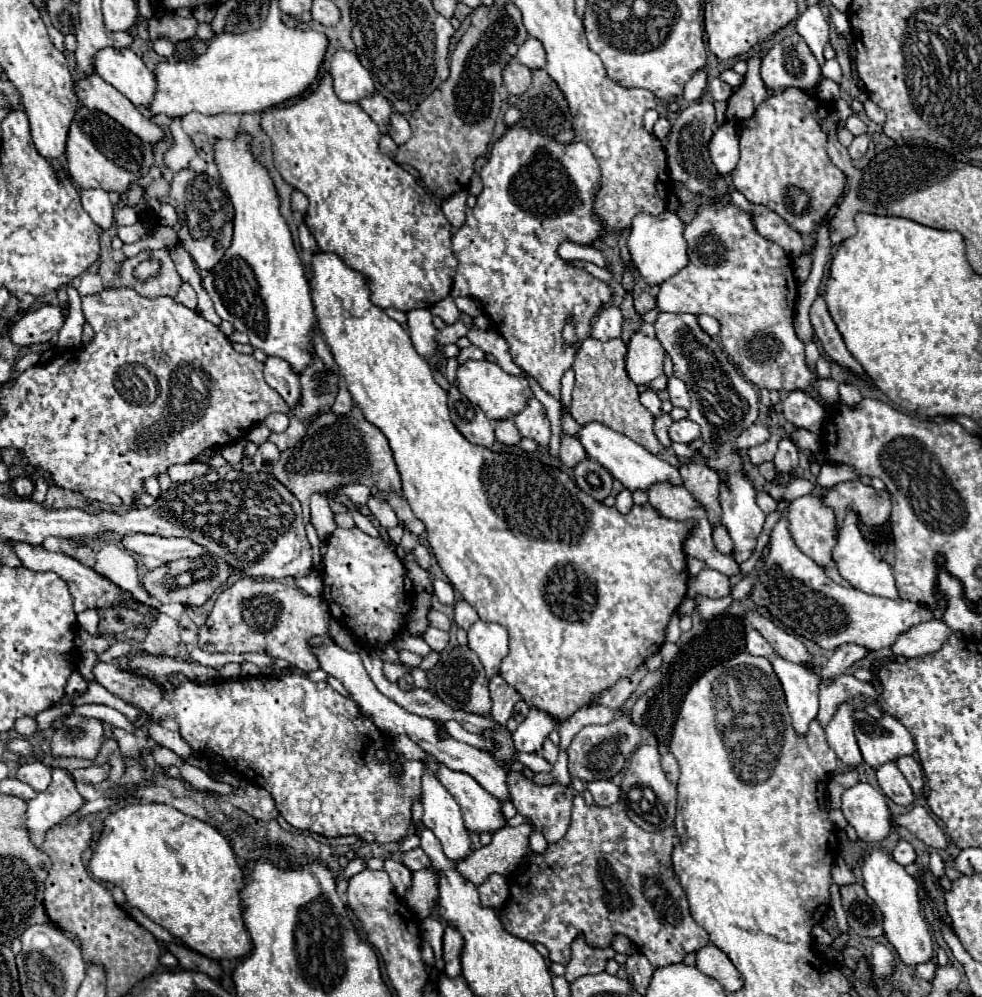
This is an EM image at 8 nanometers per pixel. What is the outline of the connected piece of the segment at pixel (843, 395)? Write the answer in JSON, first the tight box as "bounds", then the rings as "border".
{"bounds":[840,383,862,407],"border":[[[842,383],[842,385],[840,385],[840,399],[842,399],[846,405],[854,407],[854,405],[858,405],[858,403],[862,401],[862,395],[860,395],[860,391],[858,391],[856,387],[852,387],[852,385],[848,385],[848,383]]]}

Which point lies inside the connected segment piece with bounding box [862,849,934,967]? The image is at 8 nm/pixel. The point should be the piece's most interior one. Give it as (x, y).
(895, 892)

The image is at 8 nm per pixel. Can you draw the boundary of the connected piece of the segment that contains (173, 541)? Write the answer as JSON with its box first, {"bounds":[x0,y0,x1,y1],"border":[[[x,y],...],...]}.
{"bounds":[122,535,210,563],"border":[[[126,535],[122,537],[122,543],[128,551],[134,551],[142,557],[156,557],[164,563],[184,559],[184,557],[202,557],[210,555],[210,551],[204,545],[194,543],[188,537],[162,537],[162,535]]]}

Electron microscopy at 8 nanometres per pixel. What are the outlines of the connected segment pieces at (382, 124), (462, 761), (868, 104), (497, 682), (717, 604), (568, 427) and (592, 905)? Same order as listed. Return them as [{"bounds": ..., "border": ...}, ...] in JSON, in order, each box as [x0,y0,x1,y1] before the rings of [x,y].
[{"bounds":[358,93,392,133],"border":[[[374,93],[374,95],[370,95],[370,97],[360,99],[358,105],[372,117],[372,121],[380,127],[380,131],[386,133],[388,123],[390,123],[390,113],[392,113],[392,107],[390,107],[388,99],[382,97],[380,93]]]},{"bounds":[308,635,508,801],"border":[[[314,635],[308,639],[308,645],[312,649],[312,653],[316,655],[320,667],[336,677],[338,681],[344,683],[344,687],[350,691],[350,697],[354,701],[358,701],[360,709],[374,719],[374,723],[378,725],[378,729],[390,737],[396,737],[396,735],[408,735],[414,743],[418,743],[428,755],[432,755],[436,761],[444,763],[448,769],[452,771],[462,771],[462,773],[468,773],[472,775],[490,795],[494,795],[496,799],[500,801],[506,801],[508,799],[508,785],[506,785],[506,771],[482,749],[476,749],[468,743],[460,743],[448,735],[442,735],[438,725],[426,717],[418,717],[406,709],[402,709],[398,703],[390,701],[388,697],[382,697],[382,693],[374,687],[374,683],[370,681],[364,665],[362,665],[362,659],[358,653],[348,653],[344,651],[342,647],[338,647],[328,635]]]},{"bounds":[864,101,886,125],"border":[[[864,101],[864,109],[866,109],[866,115],[868,115],[868,119],[872,119],[874,123],[878,123],[878,125],[882,125],[884,121],[886,121],[886,113],[874,103],[874,101]]]},{"bounds":[490,675,520,725],"border":[[[494,675],[490,679],[490,695],[492,695],[492,719],[500,725],[506,725],[506,721],[512,717],[512,707],[516,701],[520,701],[520,695],[500,677]]]},{"bounds":[696,595,732,621],"border":[[[704,595],[696,597],[696,607],[698,607],[698,613],[702,615],[704,621],[720,615],[730,603],[732,603],[732,597],[722,597],[722,599],[708,599]]]},{"bounds":[560,407,578,437],"border":[[[564,407],[560,409],[560,421],[562,421],[562,429],[564,429],[568,435],[576,437],[576,433],[578,433],[578,423],[574,421],[574,417],[572,417]]]},{"bounds":[498,795,710,967],"border":[[[576,795],[572,807],[572,823],[566,837],[558,843],[548,845],[544,853],[528,853],[526,869],[508,877],[510,897],[498,911],[498,917],[510,935],[528,943],[542,943],[550,951],[552,963],[568,965],[572,943],[580,935],[584,935],[588,945],[600,949],[610,947],[616,935],[626,935],[654,967],[682,963],[688,953],[694,953],[710,943],[710,937],[692,919],[686,893],[674,869],[670,867],[672,849],[678,845],[678,841],[680,837],[674,827],[656,833],[642,831],[626,815],[622,801],[610,807],[588,807],[582,795]]]}]

